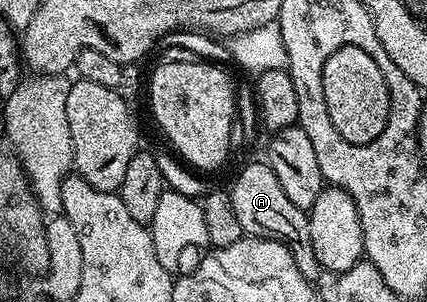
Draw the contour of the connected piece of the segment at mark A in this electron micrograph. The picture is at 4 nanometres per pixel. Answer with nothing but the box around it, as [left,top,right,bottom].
[229,160,321,280]

